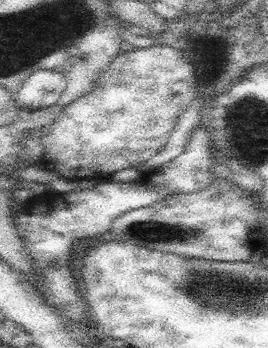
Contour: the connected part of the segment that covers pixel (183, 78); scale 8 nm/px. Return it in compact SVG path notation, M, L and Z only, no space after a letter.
M152 45L138 47L128 53L120 53L110 67L102 73L98 87L94 87L78 101L72 101L58 113L56 121L50 125L46 135L40 135L40 143L44 147L38 163L56 173L58 177L80 183L82 179L100 179L102 175L114 175L122 169L142 169L142 165L164 149L176 121L186 113L192 99L196 97L196 71L190 65L190 59L180 51L178 45Z

